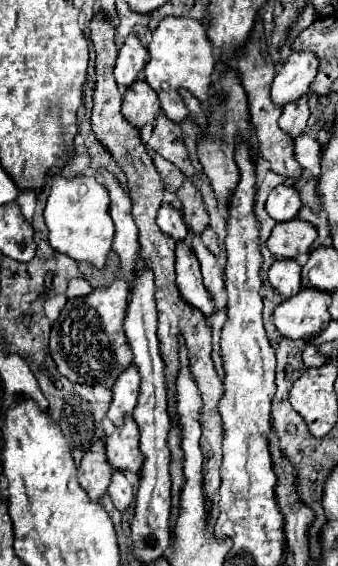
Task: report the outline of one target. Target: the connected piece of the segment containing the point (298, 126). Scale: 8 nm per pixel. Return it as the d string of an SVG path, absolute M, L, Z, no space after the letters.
M307 96L299 102L287 104L283 108L283 114L279 118L279 126L283 128L283 132L291 138L297 138L299 134L305 132L305 124L309 118L309 106L307 106Z

